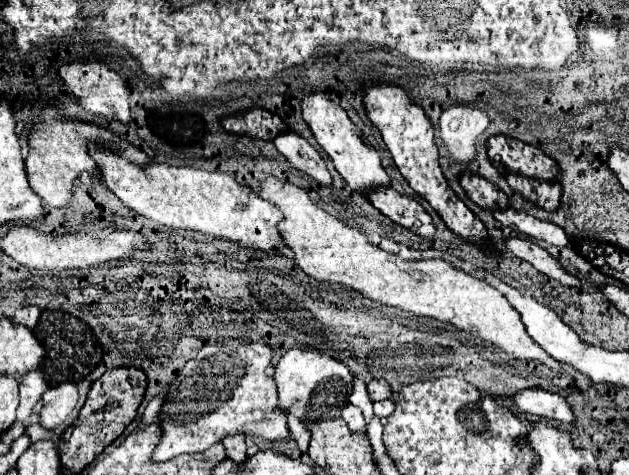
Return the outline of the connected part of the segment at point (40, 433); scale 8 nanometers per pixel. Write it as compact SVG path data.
M35 424L35 426L29 426L27 430L25 430L29 436L31 436L31 442L35 442L35 440L53 440L53 442L59 442L49 430L45 430L45 428L41 428L41 424Z

